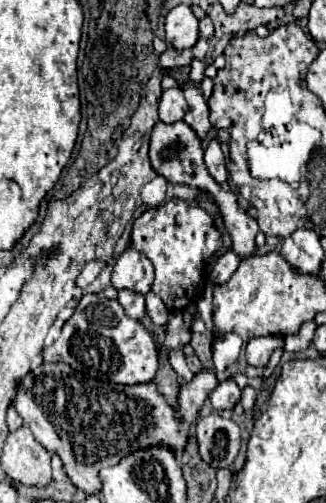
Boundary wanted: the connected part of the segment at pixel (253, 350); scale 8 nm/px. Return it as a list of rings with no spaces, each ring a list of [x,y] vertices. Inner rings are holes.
[[[266,336],[266,338],[256,338],[256,340],[250,340],[248,346],[246,346],[246,362],[250,366],[256,366],[256,368],[264,368],[272,356],[272,352],[276,348],[280,348],[284,342],[280,338],[274,338],[274,336]]]

